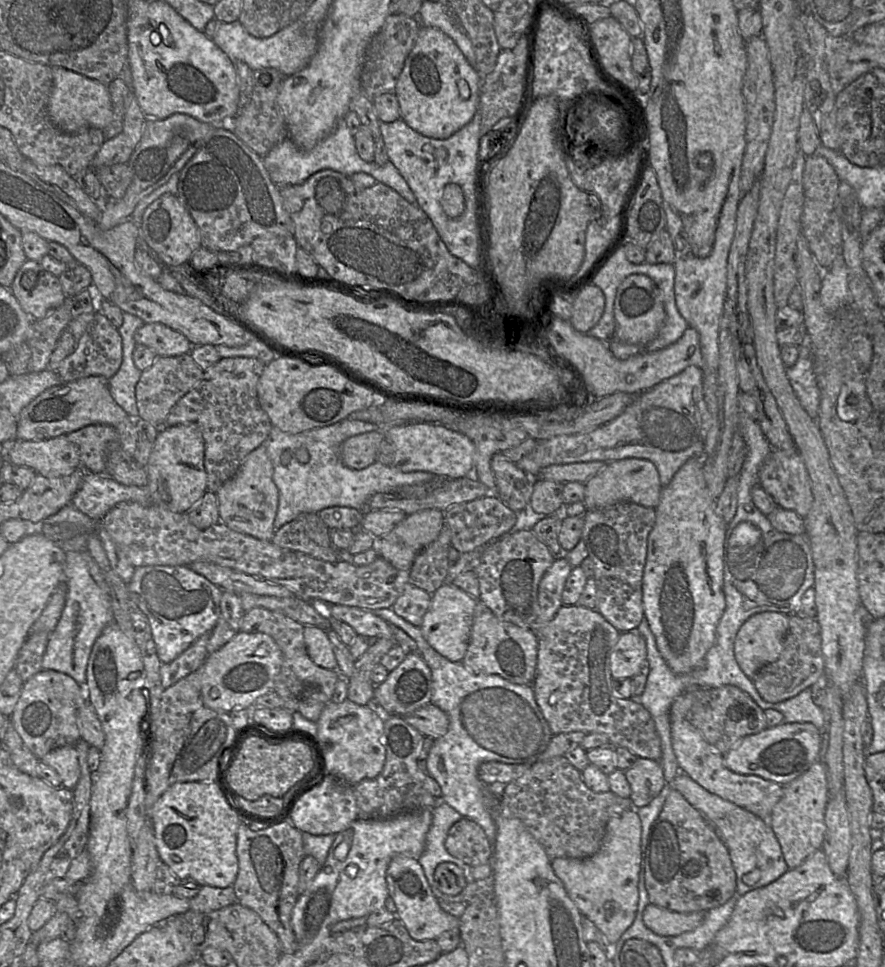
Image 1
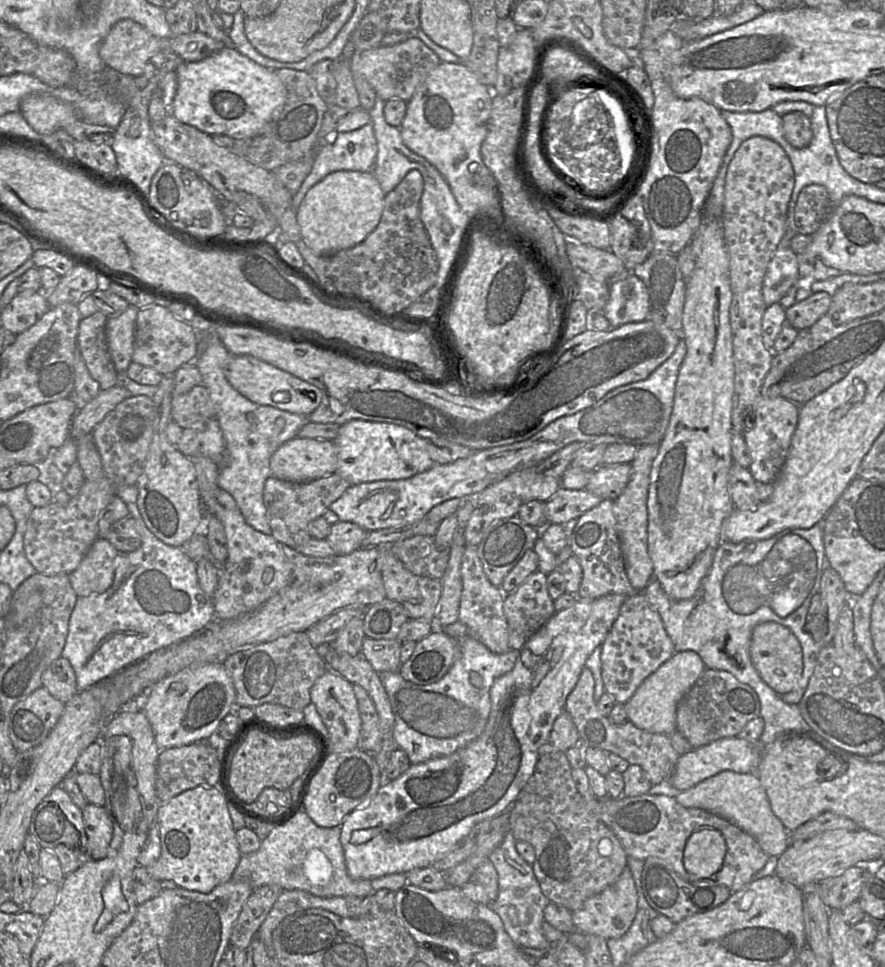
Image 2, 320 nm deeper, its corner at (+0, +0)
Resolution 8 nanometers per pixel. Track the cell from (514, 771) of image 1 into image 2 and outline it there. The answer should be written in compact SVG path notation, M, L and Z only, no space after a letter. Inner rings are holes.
M563 710L554 721L547 741L540 747L539 757L556 751L565 752L568 748L579 744L580 738L577 728L571 716Z

